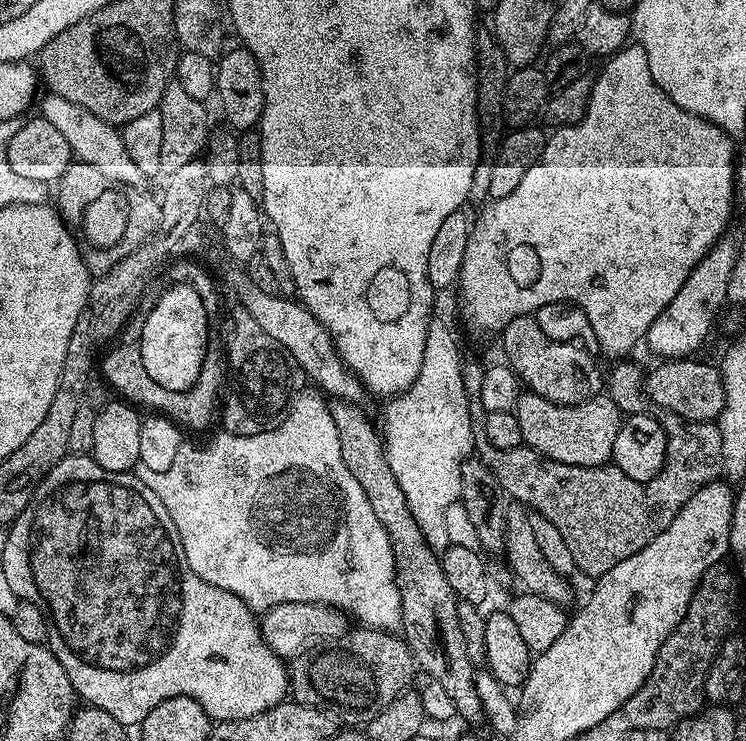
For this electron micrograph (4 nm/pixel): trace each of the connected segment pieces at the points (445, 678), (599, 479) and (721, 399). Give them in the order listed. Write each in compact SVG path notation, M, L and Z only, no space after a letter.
M333 399L328 409L330 418L334 418L334 426L338 426L338 446L342 446L342 462L346 462L350 474L358 478L358 486L362 486L370 506L374 506L374 514L378 514L385 527L396 555L396 581L401 594L399 631L411 650L412 659L419 671L442 682L442 687L450 693L450 698L454 698L459 719L476 724L482 720L482 711L475 690L474 669L472 670L474 656L459 624L456 595L454 590L450 590L450 582L446 582L446 574L442 574L437 555L424 541L424 535L390 470L377 425L375 428L368 421L367 414L360 407L359 403L351 400Z
M469 403L468 409L473 420L475 455L494 474L505 497L531 506L558 528L581 573L598 578L606 570L614 570L618 562L630 558L630 554L638 554L652 539L654 525L644 504L644 485L622 474L615 464L570 466L566 462L554 462L527 446L498 450L486 438L479 403Z
M674 358L660 363L654 373L645 377L645 395L669 415L696 423L711 423L719 419L725 406L725 388L719 369L696 361L696 358Z

